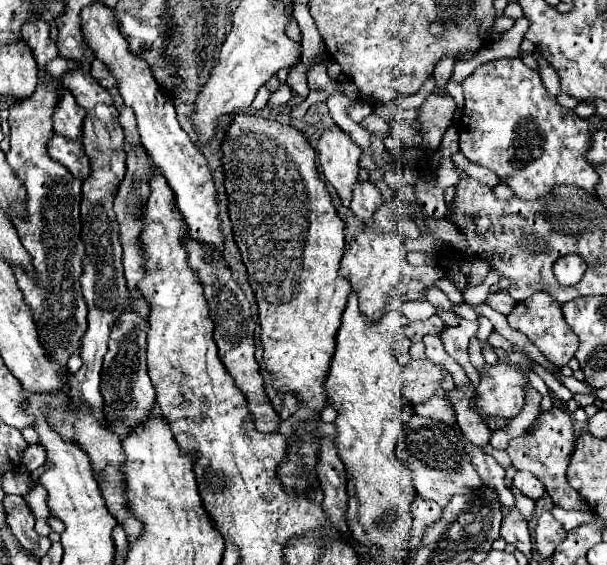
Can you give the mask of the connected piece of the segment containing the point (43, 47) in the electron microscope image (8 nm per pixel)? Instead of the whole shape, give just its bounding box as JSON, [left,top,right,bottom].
[21,22,57,74]

